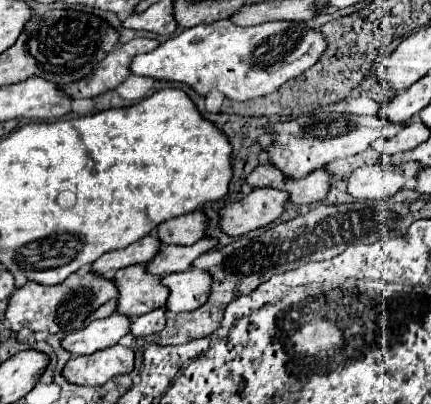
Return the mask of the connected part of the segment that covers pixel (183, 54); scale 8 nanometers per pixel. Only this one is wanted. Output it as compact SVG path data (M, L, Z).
M227 19L197 25L185 29L181 35L169 37L155 51L137 55L131 63L131 73L183 81L201 95L207 95L213 87L229 99L247 101L273 93L289 79L295 79L313 67L325 53L325 47L325 35L301 21L271 21L255 27L239 27Z

